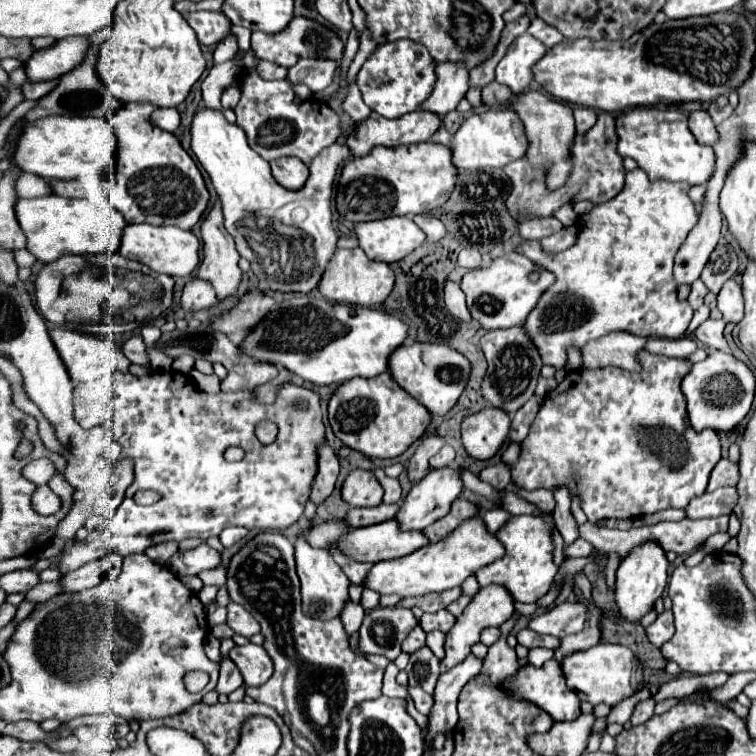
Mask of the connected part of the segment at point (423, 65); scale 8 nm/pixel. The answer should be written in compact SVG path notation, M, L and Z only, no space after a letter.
M408 39L378 45L378 49L362 65L356 77L356 85L364 97L364 103L372 111L390 119L416 111L420 103L424 103L424 99L432 93L434 81L436 81L436 73L434 73L432 57L424 49L424 45L418 45Z

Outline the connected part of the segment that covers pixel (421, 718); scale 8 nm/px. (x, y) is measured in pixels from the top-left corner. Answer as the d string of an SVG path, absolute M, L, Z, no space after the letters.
M407 697L407 709L410 715L415 719L415 721L418 723L420 728L422 729L422 734L426 735L427 726L428 726L428 719L426 716L419 713L410 697Z

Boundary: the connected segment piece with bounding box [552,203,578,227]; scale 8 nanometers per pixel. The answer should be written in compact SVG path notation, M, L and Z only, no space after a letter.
M572 203L568 205L564 205L564 207L560 207L558 211L554 211L554 215L552 217L556 217L558 221L562 221L562 225L564 227L568 227L568 225L576 225L576 221L578 221L578 215L574 213L574 209L572 209Z

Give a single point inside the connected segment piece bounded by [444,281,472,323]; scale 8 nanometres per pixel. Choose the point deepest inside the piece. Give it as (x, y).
(453, 297)

